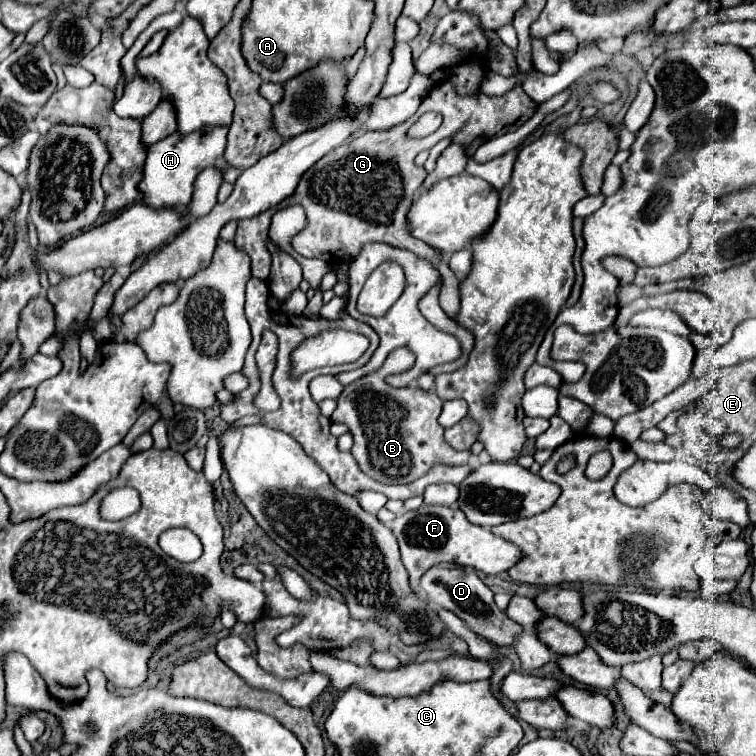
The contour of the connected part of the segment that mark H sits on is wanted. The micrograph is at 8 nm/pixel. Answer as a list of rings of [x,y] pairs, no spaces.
[[[204,126],[202,130],[180,134],[174,132],[148,148],[148,158],[144,166],[144,178],[140,182],[140,192],[144,194],[144,204],[154,208],[172,206],[184,210],[192,200],[194,180],[204,168],[216,168],[226,172],[228,162],[224,162],[224,146],[226,146],[228,126]]]

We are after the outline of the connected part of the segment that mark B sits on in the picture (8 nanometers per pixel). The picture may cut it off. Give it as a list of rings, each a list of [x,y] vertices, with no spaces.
[[[382,370],[348,384],[332,412],[332,422],[348,426],[354,444],[352,456],[360,470],[380,484],[408,484],[420,478],[428,466],[444,462],[450,466],[468,464],[470,450],[452,450],[444,440],[444,428],[438,424],[442,400],[434,392],[420,388],[392,388],[384,382]]]

